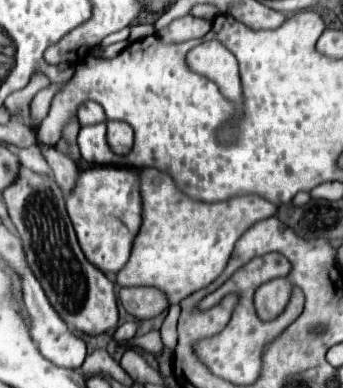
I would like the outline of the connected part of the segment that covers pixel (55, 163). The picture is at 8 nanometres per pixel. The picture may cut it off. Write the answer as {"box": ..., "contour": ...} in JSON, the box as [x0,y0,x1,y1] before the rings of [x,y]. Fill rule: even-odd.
{"box":[40,143,80,195],"contour":[[[40,143],[40,149],[42,149],[48,165],[52,167],[52,173],[54,173],[58,187],[62,189],[64,195],[68,195],[76,187],[76,181],[78,181],[78,175],[80,175],[78,165],[70,157],[66,157],[62,151],[58,151],[50,145]]]}

